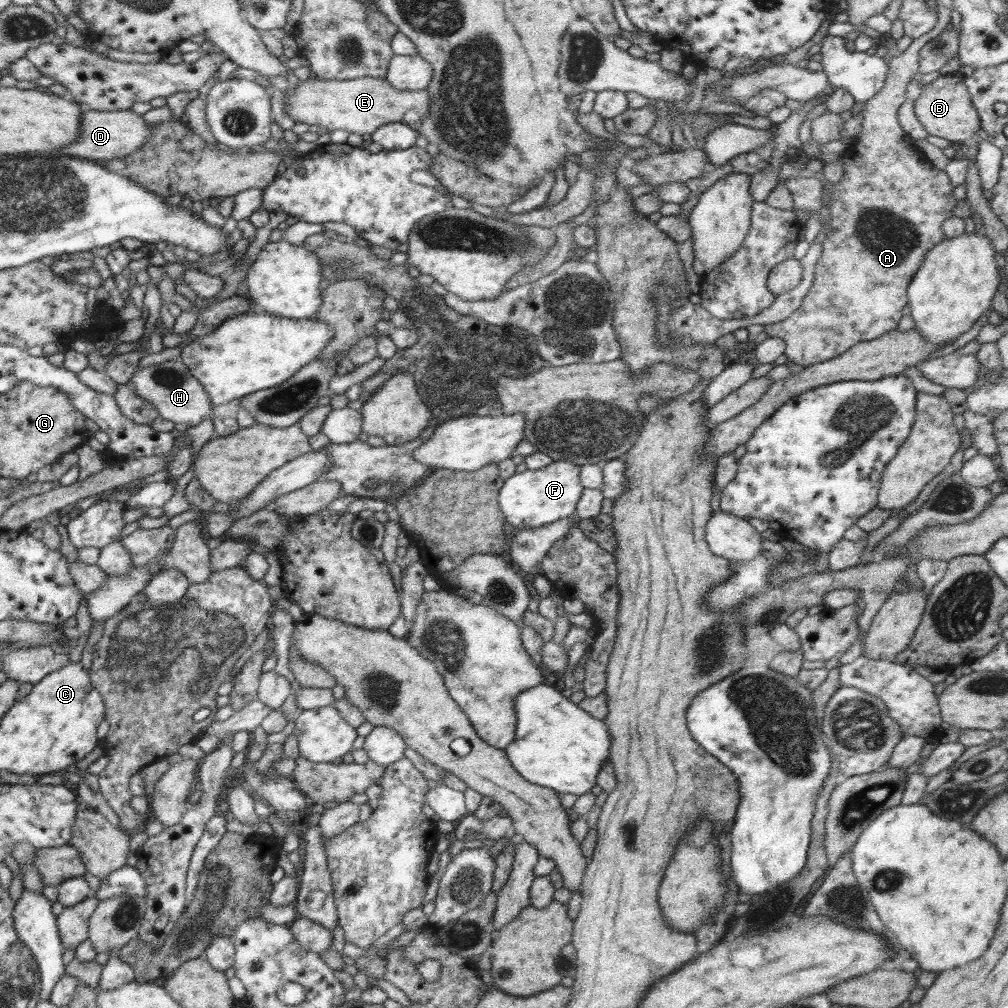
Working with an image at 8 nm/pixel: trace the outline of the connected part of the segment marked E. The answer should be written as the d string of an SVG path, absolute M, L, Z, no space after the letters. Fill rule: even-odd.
M309 77L305 81L291 81L291 87L284 92L285 112L296 123L306 122L330 131L342 129L360 135L372 134L376 128L391 122L401 122L418 131L423 118L431 112L428 102L432 102L432 99L427 88L400 90L392 87L390 81L374 77L353 78L348 81Z

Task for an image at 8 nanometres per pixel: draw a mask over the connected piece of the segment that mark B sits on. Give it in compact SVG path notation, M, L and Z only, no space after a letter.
M940 75L936 80L922 86L922 92L914 101L915 114L928 134L946 138L952 142L966 143L981 133L981 122L971 101L964 76Z

